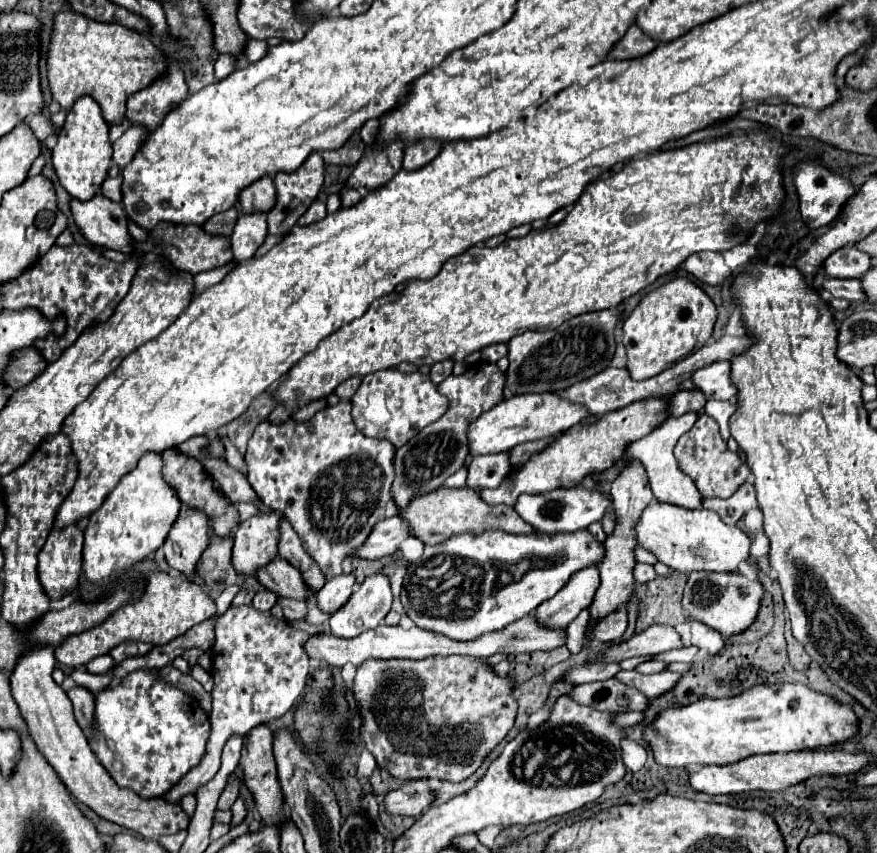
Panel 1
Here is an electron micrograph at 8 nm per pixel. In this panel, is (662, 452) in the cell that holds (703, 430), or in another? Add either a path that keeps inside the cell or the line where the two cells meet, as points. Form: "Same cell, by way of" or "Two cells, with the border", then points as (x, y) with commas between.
Two cells, with the border (699, 416), (692, 429), (678, 439), (673, 452), (676, 461), (678, 461), (679, 468), (684, 473), (687, 473), (688, 477), (692, 478), (700, 494)

